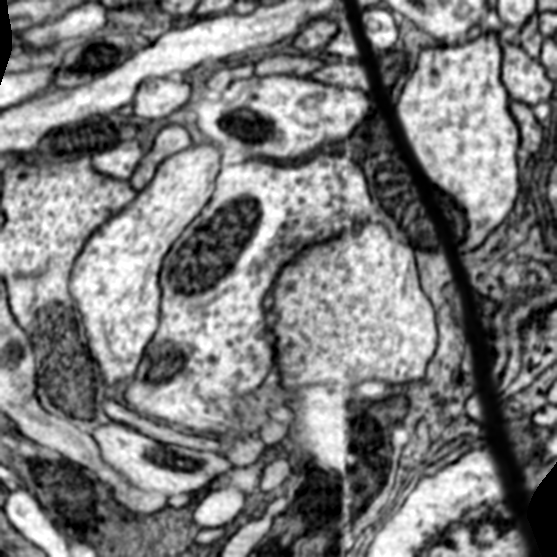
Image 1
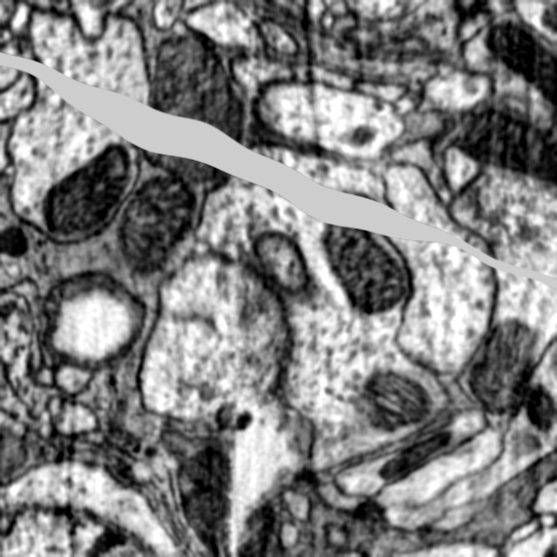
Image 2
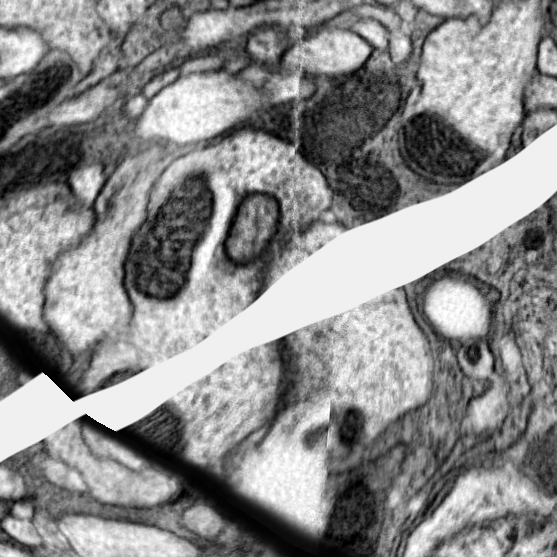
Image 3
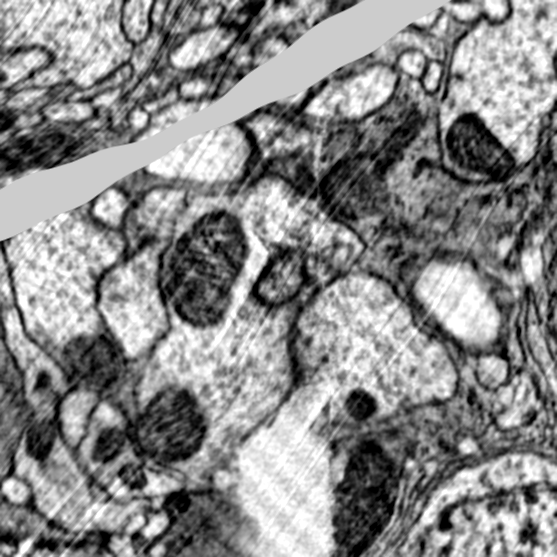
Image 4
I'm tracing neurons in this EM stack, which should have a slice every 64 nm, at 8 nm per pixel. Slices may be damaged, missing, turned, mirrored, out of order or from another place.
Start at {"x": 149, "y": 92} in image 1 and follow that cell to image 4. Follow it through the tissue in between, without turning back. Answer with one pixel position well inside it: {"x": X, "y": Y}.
{"x": 67, "y": 112}

